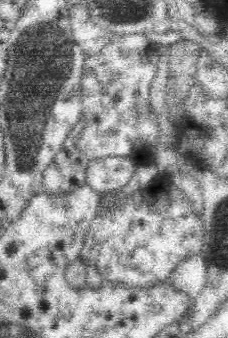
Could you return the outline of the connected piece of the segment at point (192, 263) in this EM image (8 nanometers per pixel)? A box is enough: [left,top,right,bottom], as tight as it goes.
[170,256,208,300]

